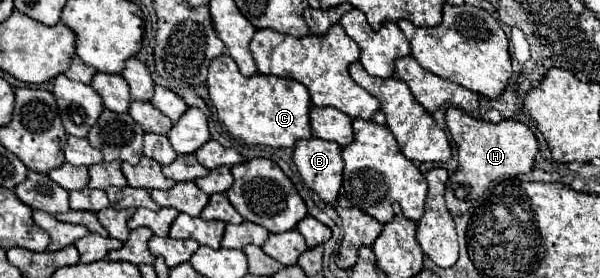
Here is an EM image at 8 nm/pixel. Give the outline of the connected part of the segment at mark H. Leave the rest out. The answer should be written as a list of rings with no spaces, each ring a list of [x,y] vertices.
[[[448,107],[446,125],[458,147],[458,169],[450,175],[446,183],[446,207],[452,215],[462,215],[470,201],[482,195],[490,183],[513,179],[532,171],[534,157],[538,153],[538,141],[530,127],[526,127],[524,123],[514,119],[488,123],[466,115],[458,107]]]

